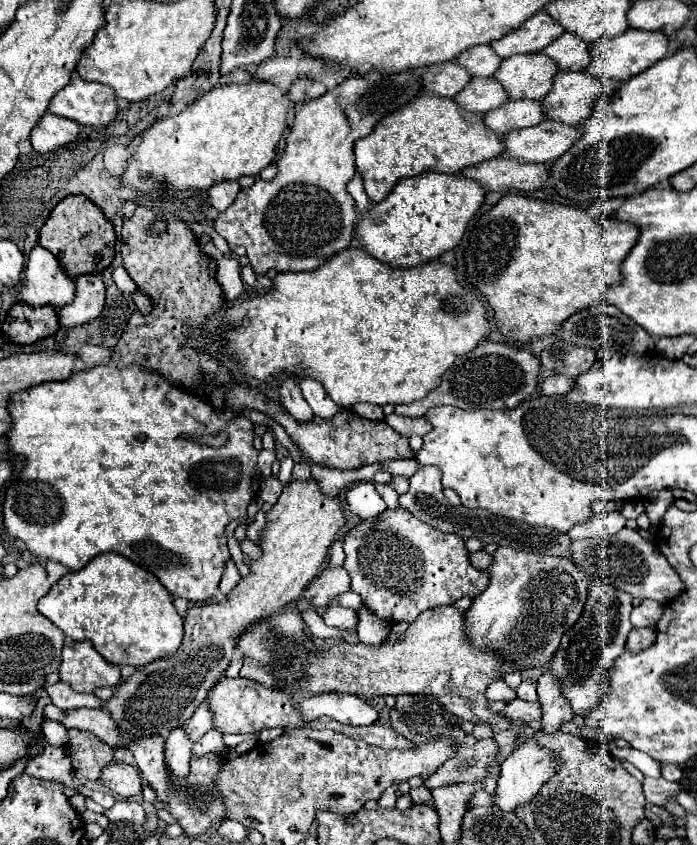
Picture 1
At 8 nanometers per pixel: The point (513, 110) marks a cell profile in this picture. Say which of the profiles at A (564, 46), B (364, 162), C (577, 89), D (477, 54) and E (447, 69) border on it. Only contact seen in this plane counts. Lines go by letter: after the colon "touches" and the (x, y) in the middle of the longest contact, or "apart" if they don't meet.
A: apart
B: touches (488, 128)
C: touches (543, 109)
D: apart
E: apart

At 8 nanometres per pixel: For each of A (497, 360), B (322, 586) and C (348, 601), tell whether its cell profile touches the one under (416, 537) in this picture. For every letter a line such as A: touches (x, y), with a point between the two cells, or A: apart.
A: apart
B: touches (348, 575)
C: touches (358, 595)

